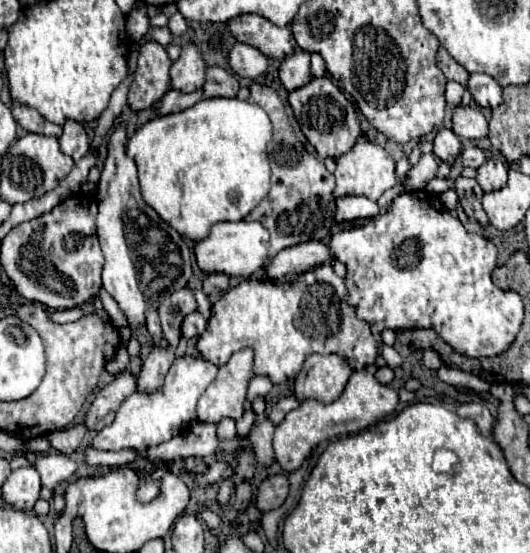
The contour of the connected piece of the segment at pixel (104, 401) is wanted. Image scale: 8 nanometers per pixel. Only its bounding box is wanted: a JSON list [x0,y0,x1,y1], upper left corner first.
[86,373,138,431]

